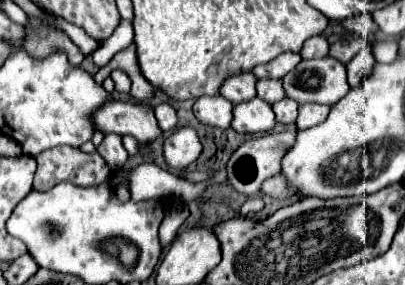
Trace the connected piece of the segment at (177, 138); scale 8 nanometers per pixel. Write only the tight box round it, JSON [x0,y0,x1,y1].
[164,127,202,169]

